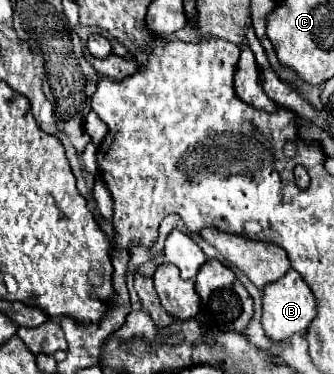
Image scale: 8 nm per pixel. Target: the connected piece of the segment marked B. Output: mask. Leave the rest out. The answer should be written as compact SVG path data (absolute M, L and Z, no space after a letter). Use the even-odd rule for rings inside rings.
M290 269L290 273L286 277L282 277L282 281L276 281L274 285L268 285L268 289L262 291L262 309L264 309L262 327L274 343L290 341L292 335L302 335L304 337L306 331L310 329L310 323L318 315L316 301L314 301L314 295L312 295L310 287L306 285L306 281L294 269Z

